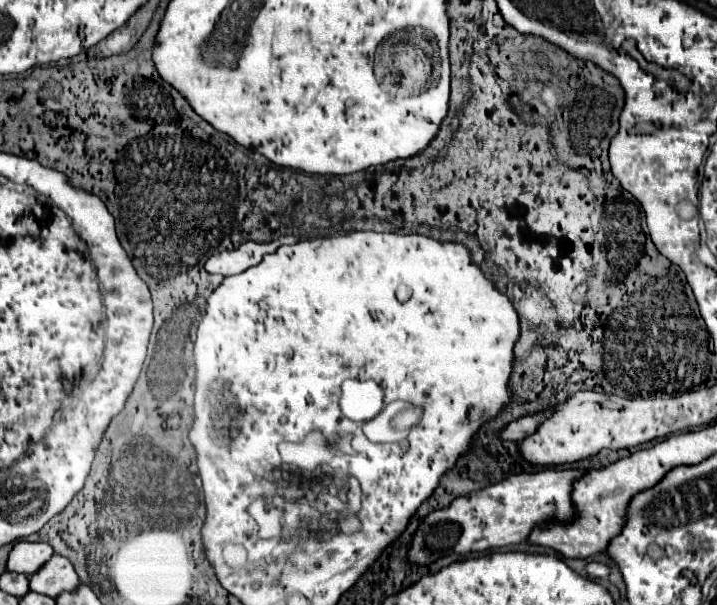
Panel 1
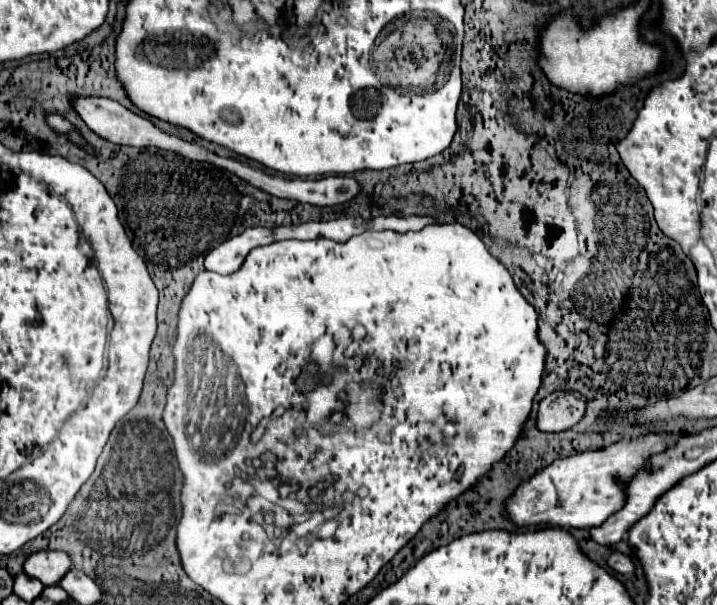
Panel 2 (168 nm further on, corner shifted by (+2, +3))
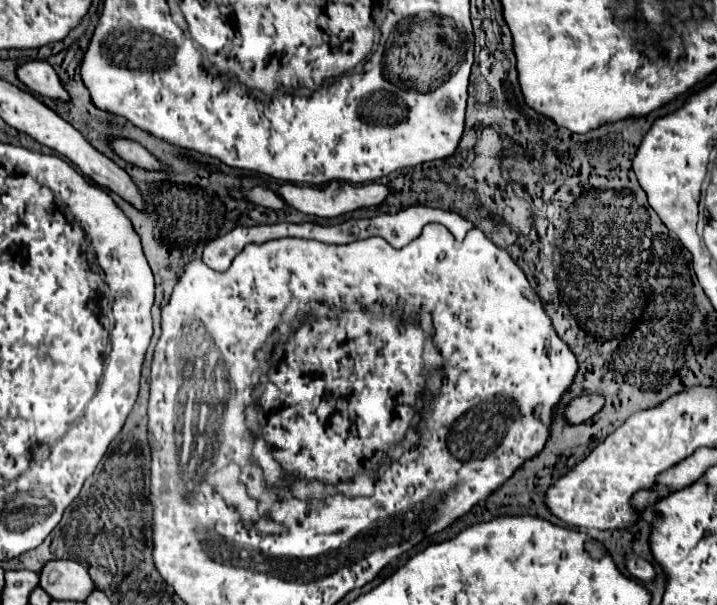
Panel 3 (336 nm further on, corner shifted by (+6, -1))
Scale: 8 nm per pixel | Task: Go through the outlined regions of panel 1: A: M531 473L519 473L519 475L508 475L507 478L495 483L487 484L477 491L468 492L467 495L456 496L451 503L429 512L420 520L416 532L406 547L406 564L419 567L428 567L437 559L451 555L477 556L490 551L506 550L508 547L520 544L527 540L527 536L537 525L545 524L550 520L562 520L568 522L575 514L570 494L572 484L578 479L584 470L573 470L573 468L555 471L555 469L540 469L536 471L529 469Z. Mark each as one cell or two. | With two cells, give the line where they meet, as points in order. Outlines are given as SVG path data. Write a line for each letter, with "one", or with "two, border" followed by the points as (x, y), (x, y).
A: one

